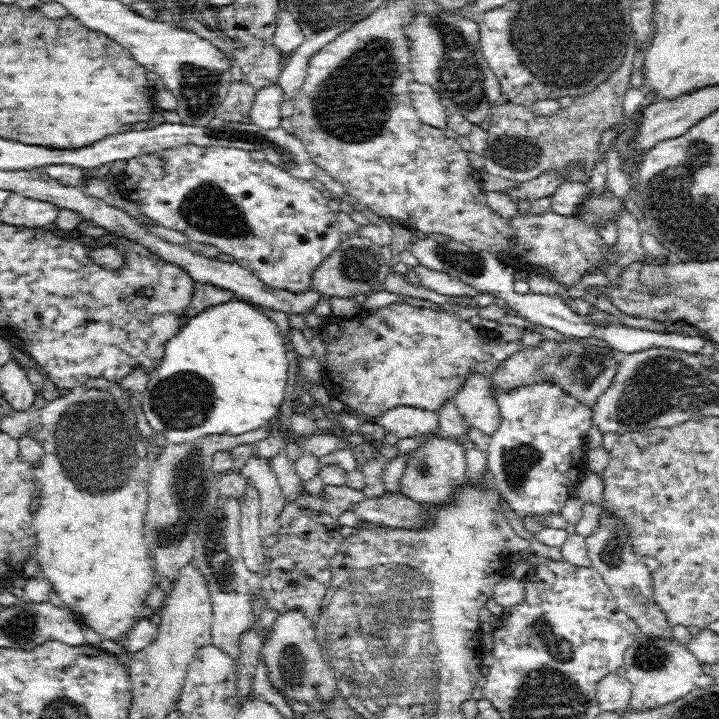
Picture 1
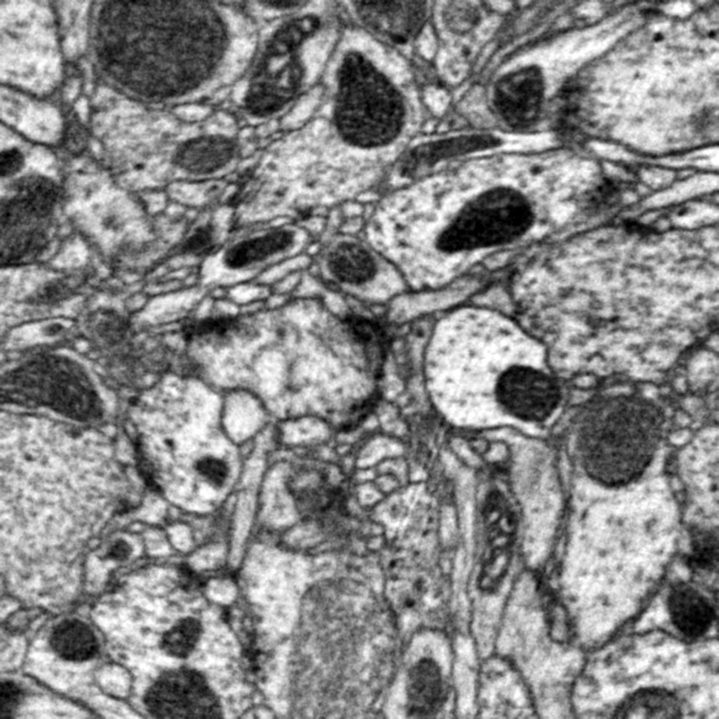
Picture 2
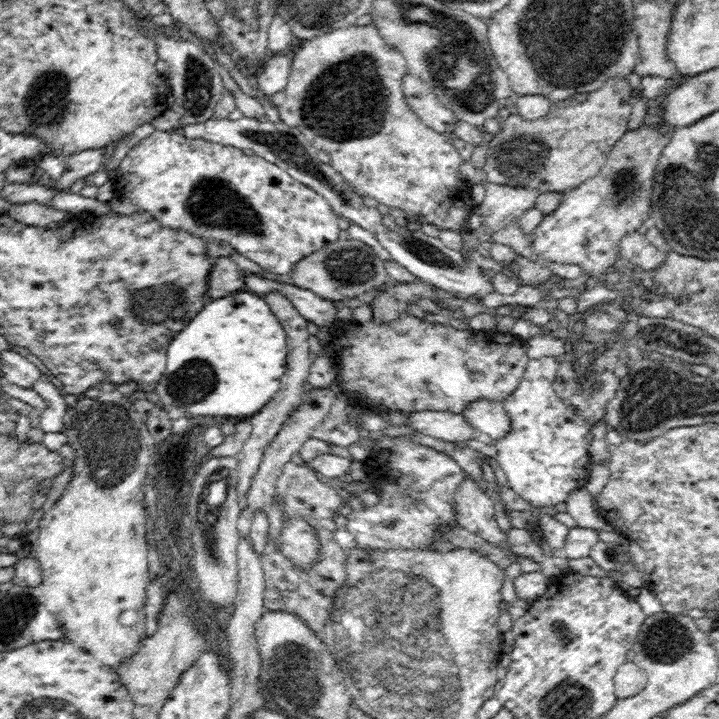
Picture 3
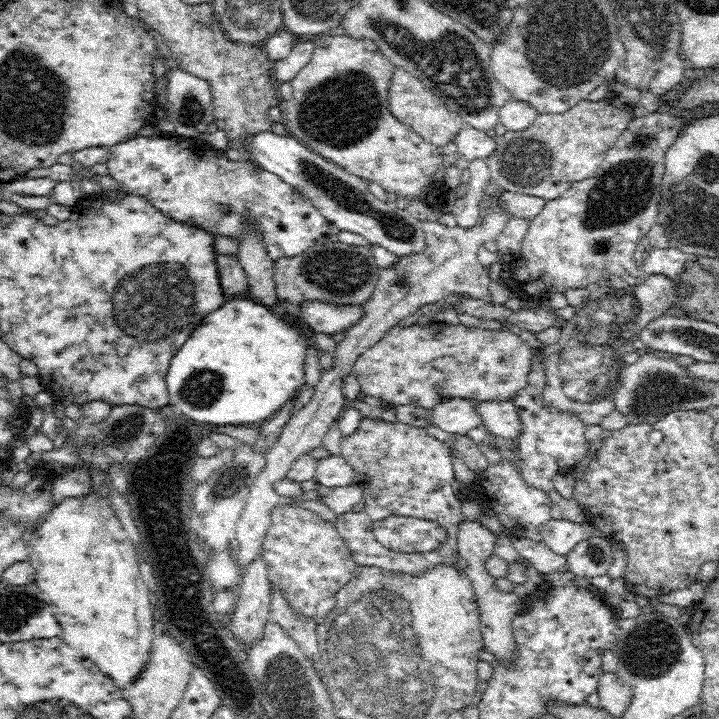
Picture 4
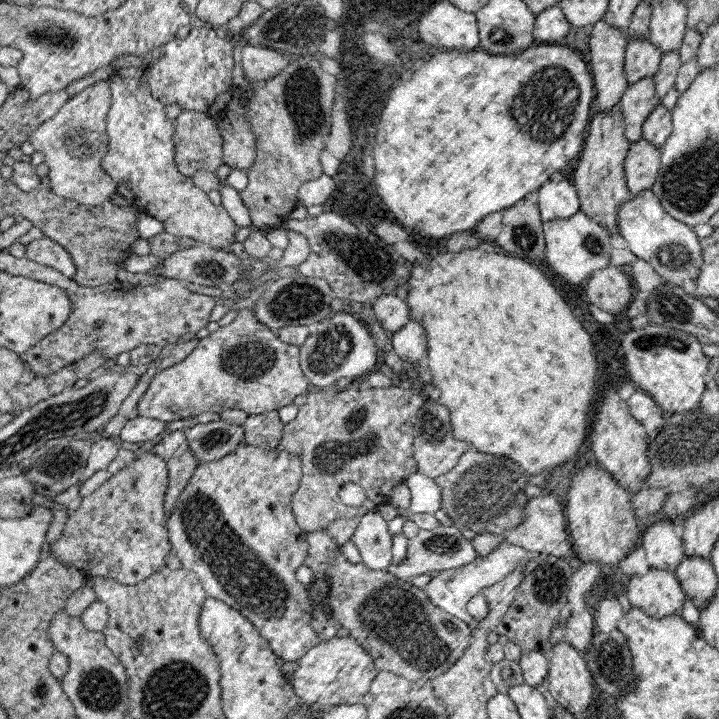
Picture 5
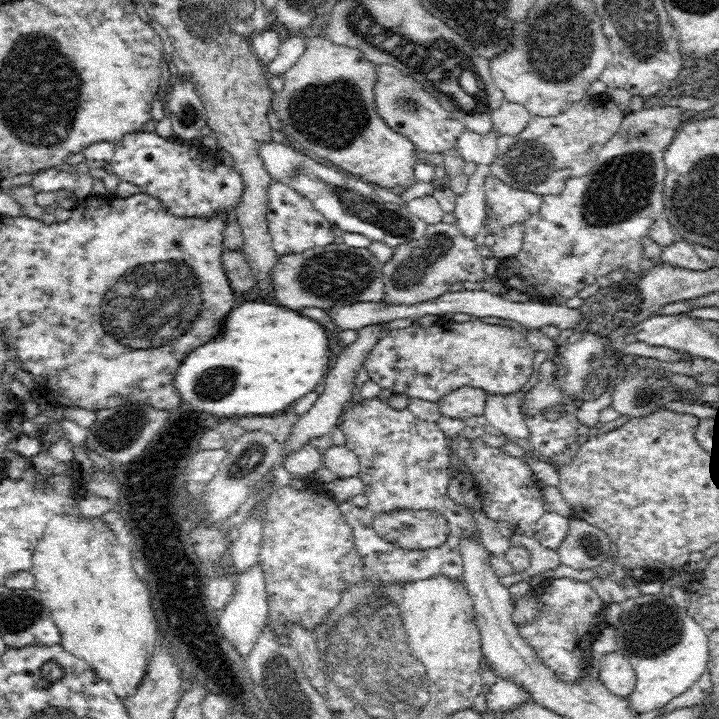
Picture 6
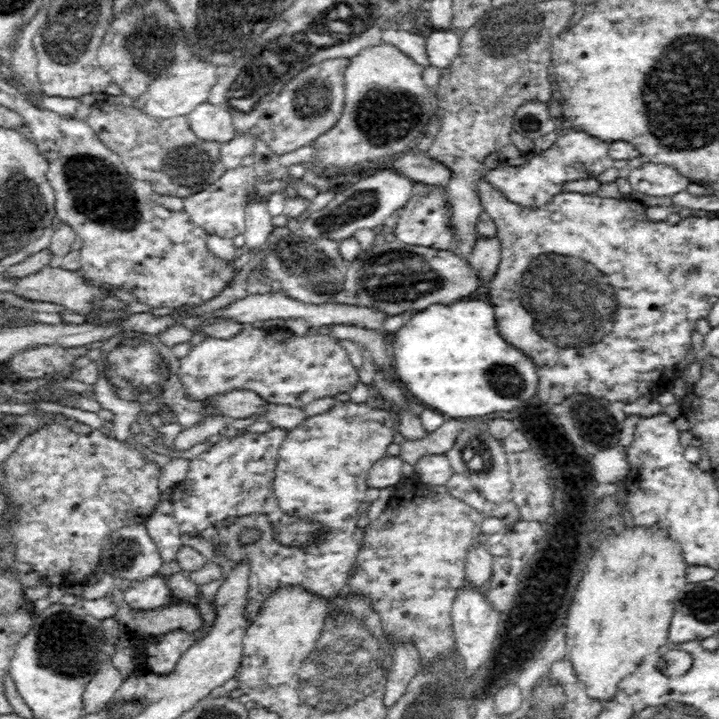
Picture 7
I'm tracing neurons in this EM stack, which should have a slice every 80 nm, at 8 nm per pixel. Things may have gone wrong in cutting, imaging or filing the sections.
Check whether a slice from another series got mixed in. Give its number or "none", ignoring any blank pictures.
5

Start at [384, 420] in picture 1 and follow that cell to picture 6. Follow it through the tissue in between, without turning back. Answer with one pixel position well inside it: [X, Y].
[469, 402]

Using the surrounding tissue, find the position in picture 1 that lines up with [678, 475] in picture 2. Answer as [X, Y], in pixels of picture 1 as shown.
[34, 491]

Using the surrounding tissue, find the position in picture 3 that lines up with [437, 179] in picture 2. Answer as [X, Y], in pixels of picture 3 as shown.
[268, 167]

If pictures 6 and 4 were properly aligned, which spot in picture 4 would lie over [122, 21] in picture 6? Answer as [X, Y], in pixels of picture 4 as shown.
[115, 26]

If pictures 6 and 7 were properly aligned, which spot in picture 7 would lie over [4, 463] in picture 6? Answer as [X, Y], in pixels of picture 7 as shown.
[705, 457]

